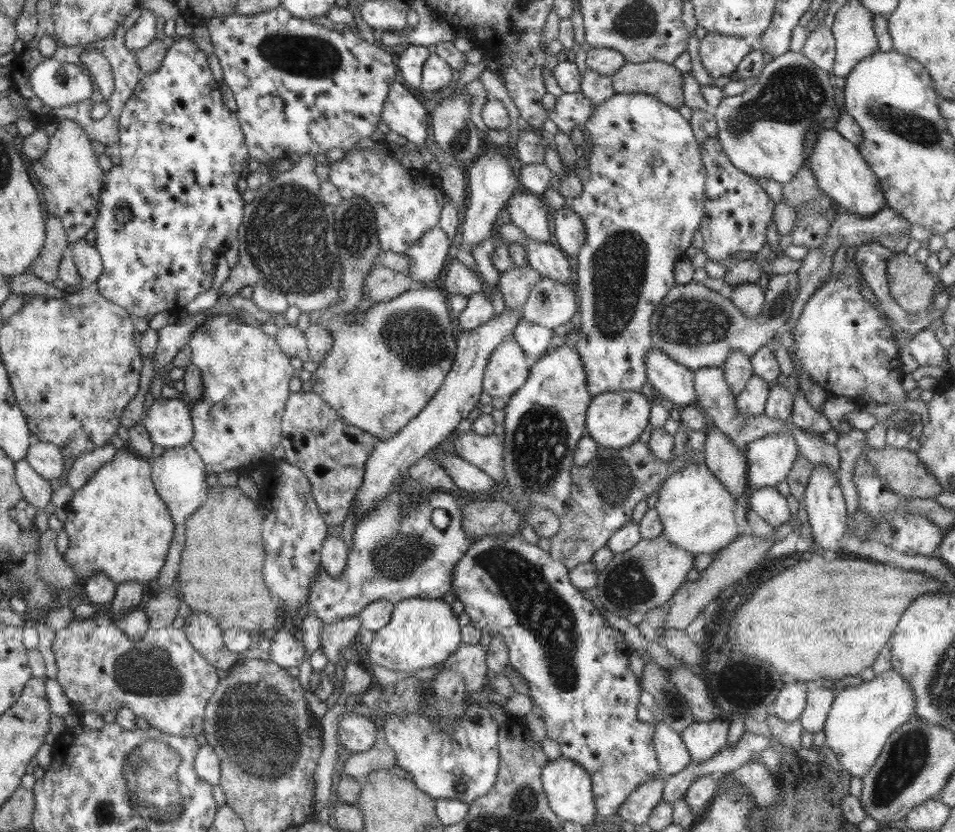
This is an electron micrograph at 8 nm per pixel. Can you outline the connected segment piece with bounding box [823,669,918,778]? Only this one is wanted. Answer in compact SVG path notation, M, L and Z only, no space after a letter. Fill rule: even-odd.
M893 669L860 686L847 687L834 697L823 729L825 743L836 754L844 771L862 778L880 756L890 734L916 716L916 702L910 681Z

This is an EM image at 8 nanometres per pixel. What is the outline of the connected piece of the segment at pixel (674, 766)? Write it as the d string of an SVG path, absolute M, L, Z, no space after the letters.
M656 723L653 736L654 748L660 768L664 774L674 774L686 768L691 756L681 736L665 723Z

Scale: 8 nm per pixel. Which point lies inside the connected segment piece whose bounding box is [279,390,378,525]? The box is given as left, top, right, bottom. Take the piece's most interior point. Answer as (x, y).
(331, 453)

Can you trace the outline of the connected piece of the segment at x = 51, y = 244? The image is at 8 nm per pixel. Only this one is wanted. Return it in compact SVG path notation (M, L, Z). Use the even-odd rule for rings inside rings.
M54 215L47 216L42 251L32 261L31 272L38 278L52 283L58 278L59 264L68 250L68 237L62 221Z

